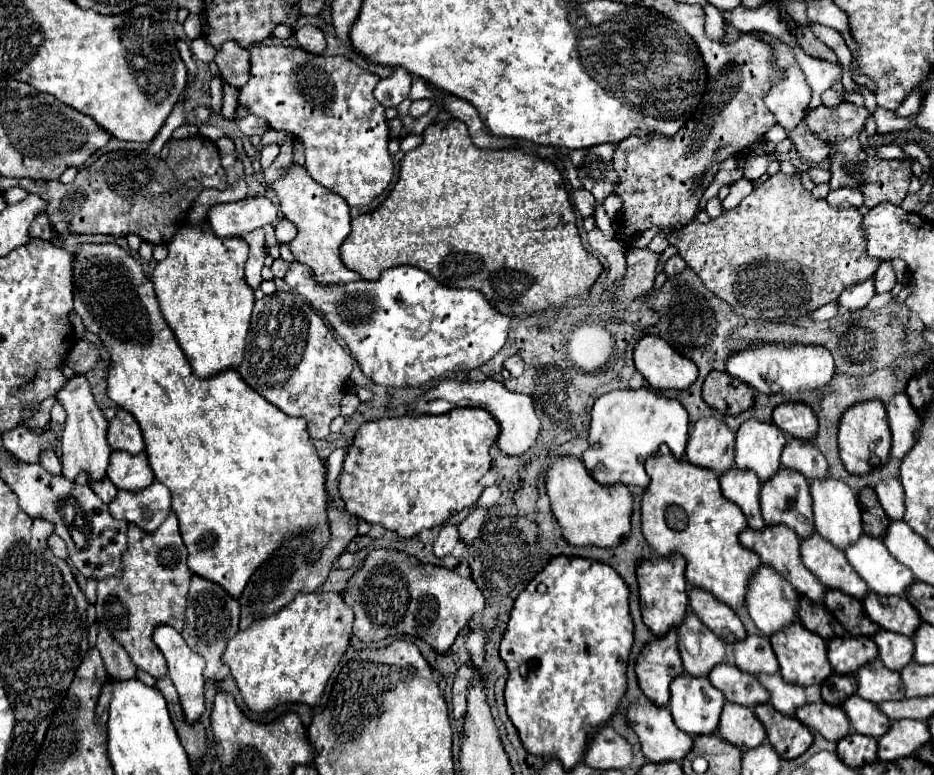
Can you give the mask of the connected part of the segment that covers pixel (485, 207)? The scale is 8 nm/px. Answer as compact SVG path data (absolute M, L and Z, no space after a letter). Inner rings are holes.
M448 119L442 127L432 123L424 129L422 143L400 161L398 181L388 197L378 209L352 219L352 231L340 245L340 259L368 281L376 281L384 269L414 265L446 287L478 289L502 313L520 315L520 307L526 313L542 313L568 299L586 297L602 273L602 263L582 245L564 185L564 175L548 159L522 149L480 149L470 141L466 125L458 119Z

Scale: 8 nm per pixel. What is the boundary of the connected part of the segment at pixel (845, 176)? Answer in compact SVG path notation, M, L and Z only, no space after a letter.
M842 101L836 105L836 109L828 109L826 105L820 105L812 111L806 113L804 121L810 127L810 131L820 137L822 141L828 141L832 145L832 157L828 157L830 163L830 189L840 189L840 187L850 187L850 189L860 189L864 195L864 205L868 209L876 207L882 201L900 205L908 193L908 185L912 179L912 157L904 159L880 159L880 157L870 157L866 149L860 143L860 133L866 127L868 121L868 109L858 107L854 103Z

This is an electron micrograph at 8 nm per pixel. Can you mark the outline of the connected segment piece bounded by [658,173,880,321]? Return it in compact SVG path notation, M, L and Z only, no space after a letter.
M778 173L754 187L740 205L724 211L710 223L702 225L694 221L680 229L658 229L658 233L664 233L670 245L678 249L686 267L692 267L704 285L726 301L736 315L774 321L804 317L804 313L812 313L814 309L836 301L844 289L874 277L880 261L868 257L866 239L858 229L860 223L862 217L858 209L832 209L824 199L814 199L810 191L802 187L798 173Z

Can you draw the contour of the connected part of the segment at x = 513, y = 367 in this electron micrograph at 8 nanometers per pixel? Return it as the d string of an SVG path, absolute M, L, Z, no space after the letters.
M512 355L512 357L508 357L508 359L502 363L502 367L508 369L512 377L520 377L520 375L522 375L522 369L524 369L524 361L520 359L520 355Z

